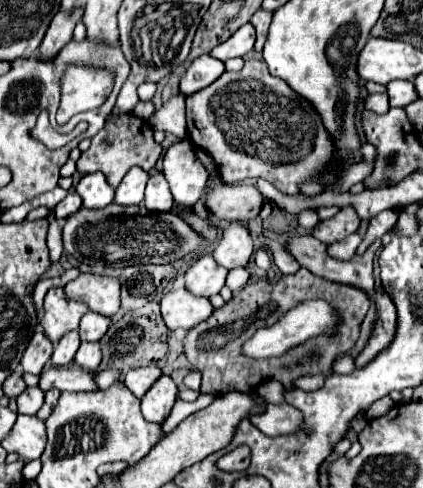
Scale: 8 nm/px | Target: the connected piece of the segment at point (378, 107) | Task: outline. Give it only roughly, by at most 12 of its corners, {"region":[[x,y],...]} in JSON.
{"region":[[371,93],[365,107],[375,113],[389,111],[387,93]]}

